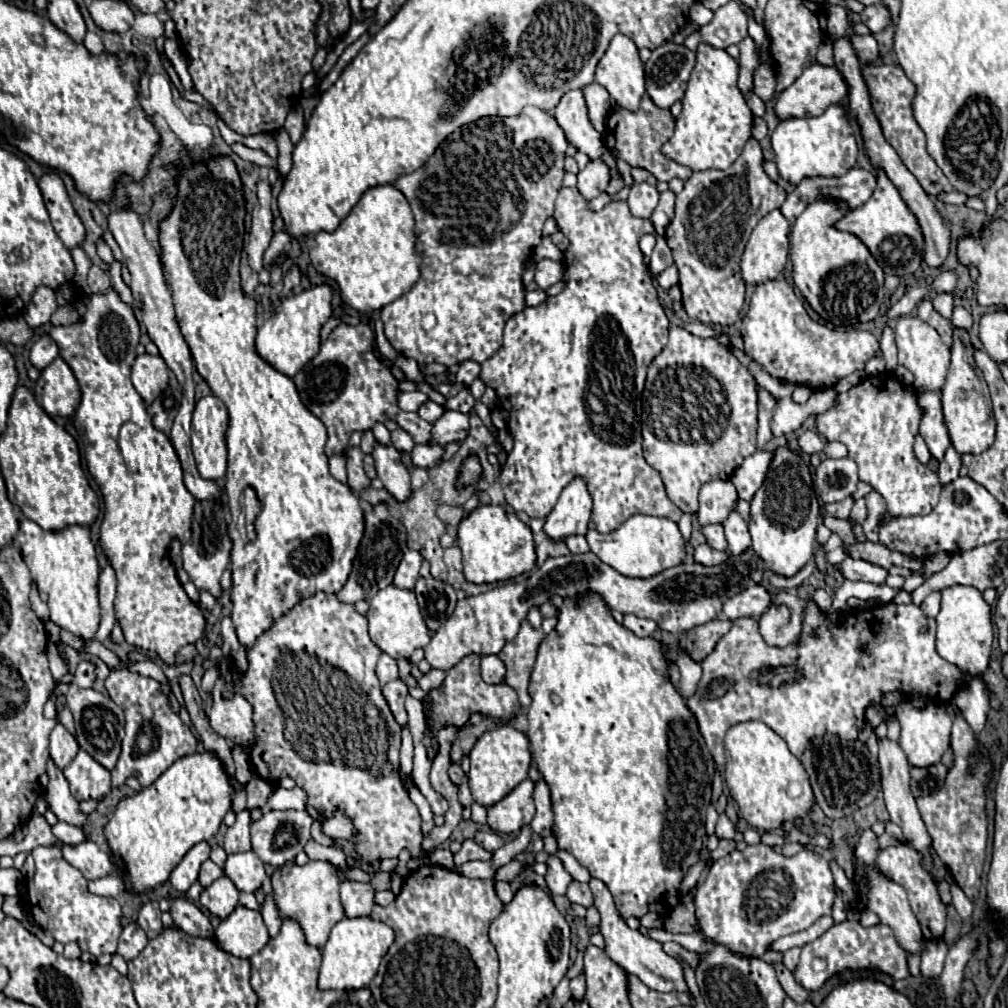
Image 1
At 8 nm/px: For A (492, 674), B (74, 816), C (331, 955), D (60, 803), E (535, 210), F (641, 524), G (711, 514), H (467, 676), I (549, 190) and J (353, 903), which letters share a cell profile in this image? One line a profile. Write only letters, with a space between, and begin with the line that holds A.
A
B D
C
E I
F
G
H
J

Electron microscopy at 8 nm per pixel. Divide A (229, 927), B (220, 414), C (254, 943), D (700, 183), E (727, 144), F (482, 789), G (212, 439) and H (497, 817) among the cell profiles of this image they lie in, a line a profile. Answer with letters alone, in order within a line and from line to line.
A C
B G
D
E
F
H

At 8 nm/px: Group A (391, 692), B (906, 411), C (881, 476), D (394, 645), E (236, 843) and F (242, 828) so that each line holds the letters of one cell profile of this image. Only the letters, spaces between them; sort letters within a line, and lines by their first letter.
A
B C
D
E F

